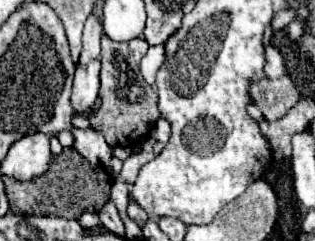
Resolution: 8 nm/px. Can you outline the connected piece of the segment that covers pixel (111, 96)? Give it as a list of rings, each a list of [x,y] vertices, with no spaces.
[[[102,36],[102,72],[100,72],[100,110],[90,118],[90,128],[104,136],[110,146],[134,146],[142,142],[152,124],[160,118],[156,86],[146,84],[140,74],[140,60],[146,54],[148,44],[144,38],[134,38],[130,42],[112,42]]]

